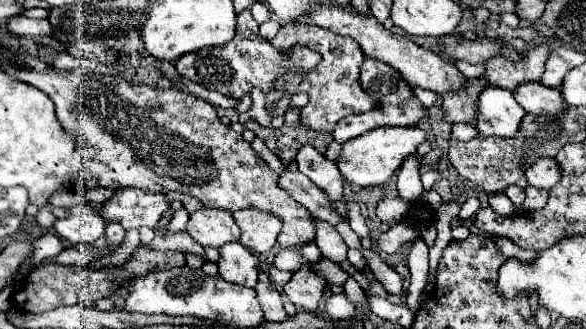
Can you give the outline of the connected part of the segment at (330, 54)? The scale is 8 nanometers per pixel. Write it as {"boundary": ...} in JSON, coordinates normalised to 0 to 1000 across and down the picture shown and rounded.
{"boundary":[[[491,67],[485,73],[468,116],[461,122],[468,143],[478,155],[488,155],[498,134],[526,140],[529,152],[549,158],[549,188],[520,225],[491,219],[471,243],[471,274],[485,280],[491,292],[502,286],[526,286],[526,316],[512,334],[512,365],[522,377],[522,389],[536,401],[567,401],[577,365],[597,347],[618,347],[631,340],[642,325],[642,310],[618,280],[618,255],[611,255],[614,231],[614,195],[625,170],[618,170],[618,146],[611,146],[608,122],[597,122],[590,109],[577,109],[556,85],[512,73],[512,67]]]}

